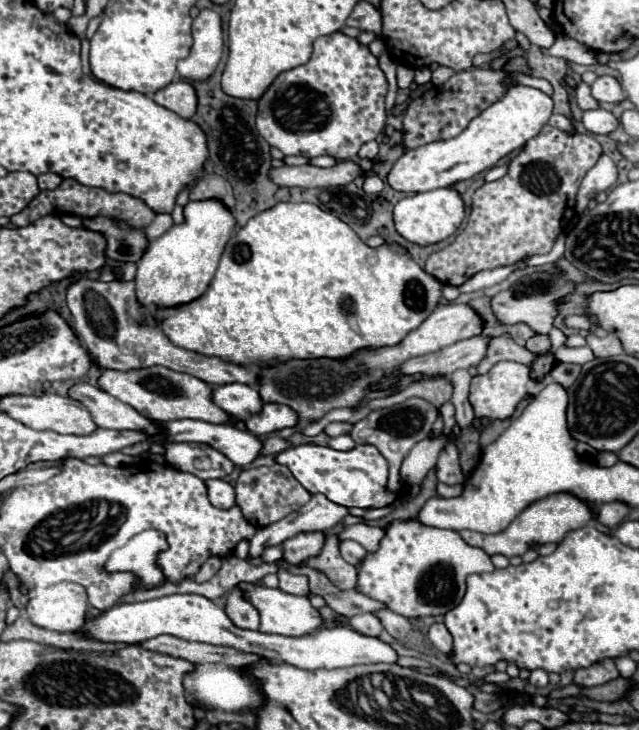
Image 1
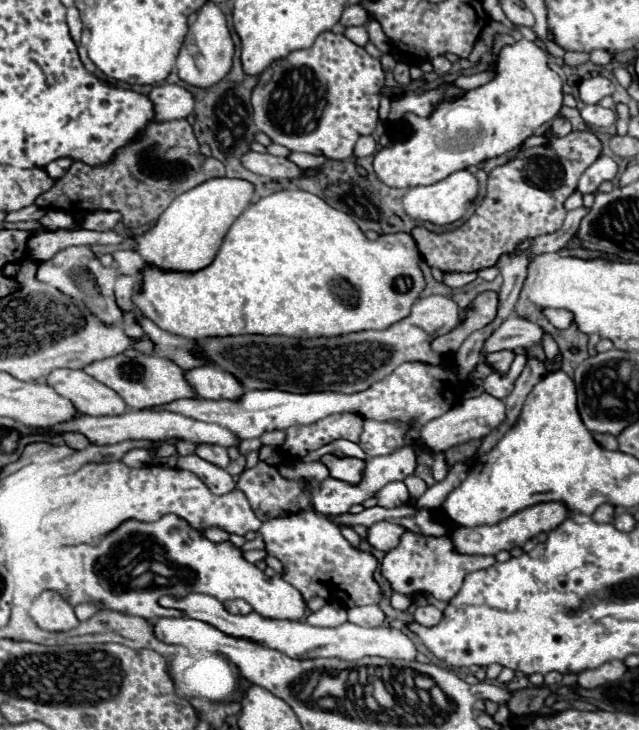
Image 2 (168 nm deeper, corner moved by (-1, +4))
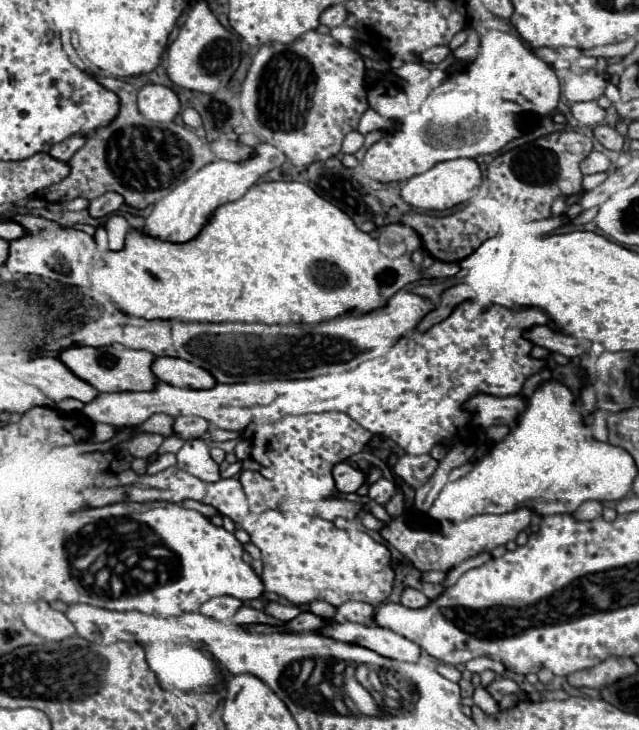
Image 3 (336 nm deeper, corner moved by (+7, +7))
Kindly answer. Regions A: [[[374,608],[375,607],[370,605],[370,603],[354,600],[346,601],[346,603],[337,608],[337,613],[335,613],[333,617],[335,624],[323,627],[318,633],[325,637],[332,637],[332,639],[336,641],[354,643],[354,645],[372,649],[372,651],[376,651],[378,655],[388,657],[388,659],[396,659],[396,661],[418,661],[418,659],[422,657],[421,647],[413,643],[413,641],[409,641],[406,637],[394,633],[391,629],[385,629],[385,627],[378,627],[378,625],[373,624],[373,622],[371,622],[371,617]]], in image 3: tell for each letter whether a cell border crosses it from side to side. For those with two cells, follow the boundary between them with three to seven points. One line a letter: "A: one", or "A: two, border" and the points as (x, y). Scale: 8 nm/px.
A: two, border (370, 622), (345, 621), (335, 624)

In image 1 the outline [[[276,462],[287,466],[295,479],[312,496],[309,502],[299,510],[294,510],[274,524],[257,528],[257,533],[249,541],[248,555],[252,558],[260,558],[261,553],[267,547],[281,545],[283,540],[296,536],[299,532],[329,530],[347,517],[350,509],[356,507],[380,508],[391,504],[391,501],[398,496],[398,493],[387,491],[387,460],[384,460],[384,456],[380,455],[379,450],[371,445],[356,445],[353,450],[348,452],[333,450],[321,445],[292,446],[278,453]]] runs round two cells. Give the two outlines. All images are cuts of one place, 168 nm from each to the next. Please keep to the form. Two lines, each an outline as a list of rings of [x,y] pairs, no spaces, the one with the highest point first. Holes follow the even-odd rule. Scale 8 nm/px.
[[[299,445],[278,453],[276,462],[287,466],[295,479],[312,494],[323,494],[329,500],[353,508],[380,508],[391,504],[398,493],[387,491],[388,465],[384,456],[371,445],[356,445],[353,450],[341,452],[327,446]]]
[[[312,494],[309,502],[299,510],[294,510],[274,524],[257,528],[257,533],[249,541],[248,555],[260,558],[267,547],[281,545],[283,540],[296,536],[299,532],[329,530],[349,514],[347,506],[332,502],[323,494]]]

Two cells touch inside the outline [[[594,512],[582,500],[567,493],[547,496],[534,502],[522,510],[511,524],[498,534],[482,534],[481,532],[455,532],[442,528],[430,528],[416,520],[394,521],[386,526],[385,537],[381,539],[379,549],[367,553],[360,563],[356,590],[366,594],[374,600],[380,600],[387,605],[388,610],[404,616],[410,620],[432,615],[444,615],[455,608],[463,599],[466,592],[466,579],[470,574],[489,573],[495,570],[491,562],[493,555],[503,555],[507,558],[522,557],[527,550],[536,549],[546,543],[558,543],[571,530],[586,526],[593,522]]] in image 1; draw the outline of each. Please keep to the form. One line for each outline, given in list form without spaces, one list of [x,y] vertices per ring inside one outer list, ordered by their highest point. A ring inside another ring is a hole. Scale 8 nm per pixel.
[[[558,493],[527,506],[511,524],[507,525],[507,528],[504,528],[498,534],[488,535],[481,532],[462,531],[460,536],[467,544],[484,550],[489,557],[493,555],[503,555],[507,556],[507,558],[512,558],[513,556],[522,557],[527,550],[536,549],[539,545],[560,542],[571,530],[586,526],[593,520],[594,512],[588,508],[586,503],[576,499],[571,494]]]
[[[416,520],[394,521],[386,526],[385,537],[381,539],[379,549],[367,553],[360,563],[356,590],[374,600],[387,605],[388,610],[410,620],[432,615],[444,615],[455,608],[466,592],[466,579],[470,574],[489,573],[495,570],[491,557],[481,548],[475,548],[463,540],[460,532],[442,528],[430,528]]]

